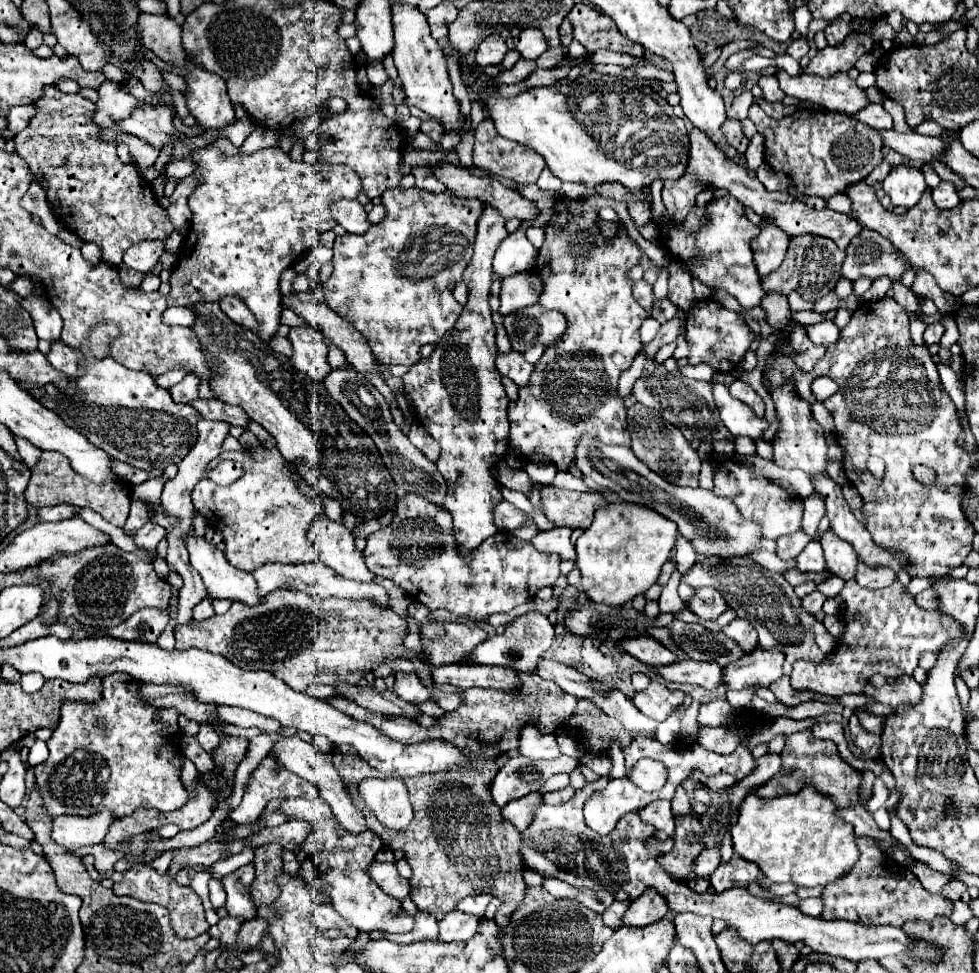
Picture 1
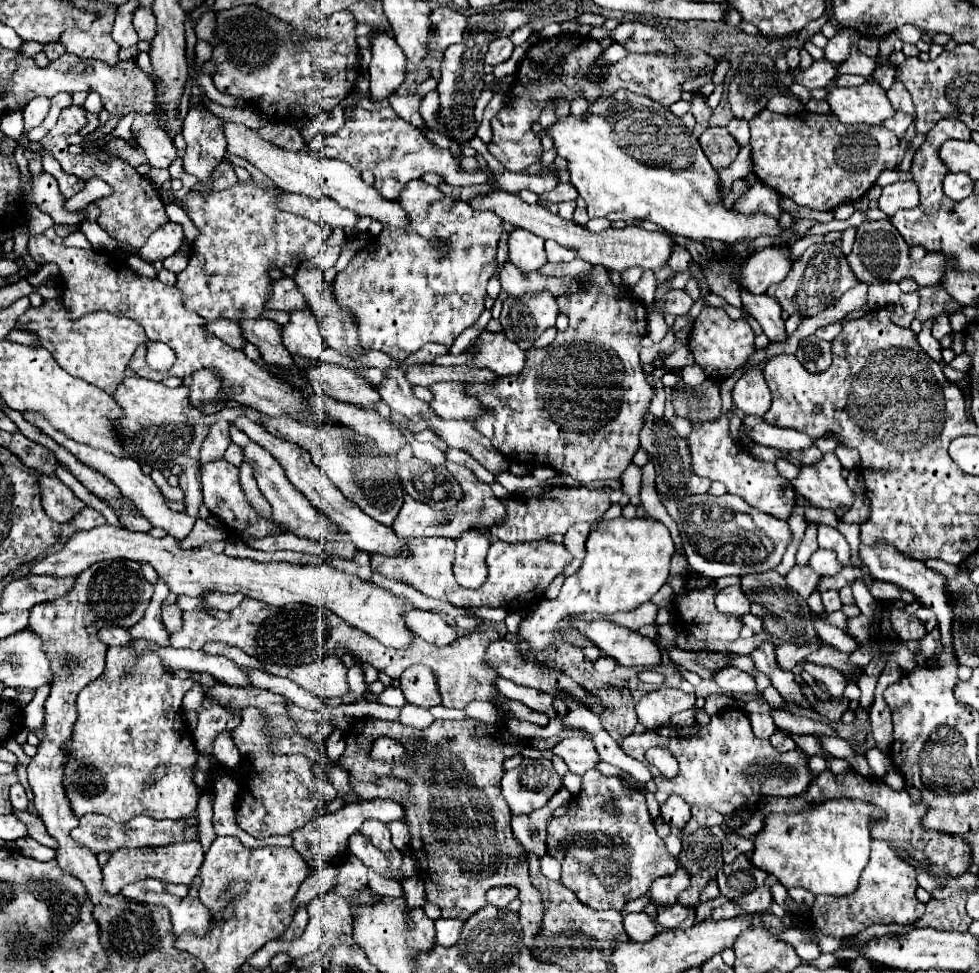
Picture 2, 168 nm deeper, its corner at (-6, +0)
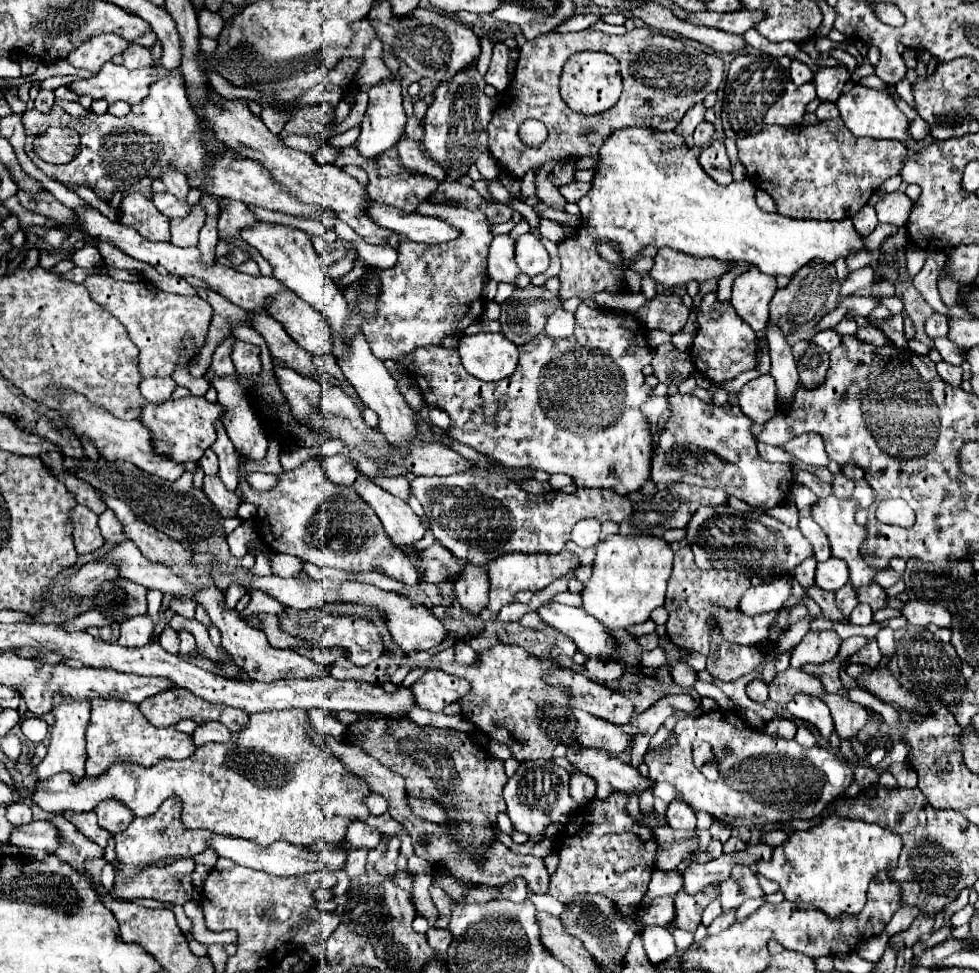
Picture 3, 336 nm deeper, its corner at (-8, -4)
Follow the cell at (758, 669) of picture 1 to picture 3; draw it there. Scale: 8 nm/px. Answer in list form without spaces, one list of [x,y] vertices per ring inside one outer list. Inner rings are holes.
[[[832,630],[808,632],[792,650],[790,666],[804,668],[806,664],[824,664],[840,650],[840,638]]]

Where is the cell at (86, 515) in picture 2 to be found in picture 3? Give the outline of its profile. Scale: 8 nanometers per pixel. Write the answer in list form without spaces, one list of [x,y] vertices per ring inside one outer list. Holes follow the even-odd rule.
[[[106,510],[106,512],[100,514],[98,526],[100,526],[102,538],[104,538],[104,548],[106,548],[106,550],[108,550],[108,546],[126,540],[126,536],[122,534],[122,526],[120,526],[118,518],[114,518],[114,512],[112,512],[112,510]]]

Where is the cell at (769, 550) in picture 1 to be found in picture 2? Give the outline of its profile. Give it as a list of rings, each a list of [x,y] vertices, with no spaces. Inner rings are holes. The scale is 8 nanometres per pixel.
[[[794,566],[790,570],[790,574],[786,576],[786,582],[796,590],[800,592],[802,598],[808,598],[812,592],[818,590],[818,582],[820,582],[820,576],[814,574],[814,570],[810,566]]]

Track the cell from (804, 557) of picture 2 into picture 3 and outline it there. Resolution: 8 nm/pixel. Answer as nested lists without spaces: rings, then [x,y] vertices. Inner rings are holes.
[[[812,556],[812,558],[806,558],[802,564],[798,564],[796,568],[794,568],[794,578],[804,586],[804,588],[808,588],[808,586],[812,586],[814,584],[814,568],[816,568],[816,558]]]

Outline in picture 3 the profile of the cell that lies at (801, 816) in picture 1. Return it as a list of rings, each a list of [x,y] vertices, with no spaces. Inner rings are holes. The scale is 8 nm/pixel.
[[[826,816],[808,830],[794,830],[788,840],[774,848],[770,860],[756,864],[758,874],[780,884],[784,896],[792,902],[810,902],[828,916],[842,912],[856,914],[866,904],[866,890],[878,870],[896,866],[902,840],[896,832],[864,820]]]

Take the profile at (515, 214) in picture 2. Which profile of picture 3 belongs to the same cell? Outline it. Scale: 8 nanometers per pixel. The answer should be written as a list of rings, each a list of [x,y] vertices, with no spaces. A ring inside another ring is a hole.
[[[666,246],[660,248],[652,260],[654,260],[654,264],[652,264],[650,276],[652,276],[658,284],[662,284],[664,288],[682,286],[682,284],[688,284],[690,280],[704,282],[704,280],[708,280],[708,278],[720,278],[722,274],[728,272],[728,264],[726,264],[726,262],[720,262],[720,260],[716,260],[716,258],[692,258],[692,254],[676,252],[676,250],[666,248]]]

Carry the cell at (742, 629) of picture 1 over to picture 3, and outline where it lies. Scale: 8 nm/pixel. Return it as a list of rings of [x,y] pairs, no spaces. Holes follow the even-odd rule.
[[[800,692],[800,694],[794,696],[792,702],[786,704],[786,708],[788,708],[788,712],[792,716],[796,716],[796,718],[800,718],[804,722],[810,722],[812,726],[816,726],[824,738],[828,738],[834,732],[832,714],[830,714],[828,706],[822,700],[810,696],[810,694]]]

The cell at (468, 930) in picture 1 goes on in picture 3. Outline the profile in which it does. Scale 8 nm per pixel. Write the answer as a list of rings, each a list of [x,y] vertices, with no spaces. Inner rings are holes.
[[[430,928],[430,930],[426,932],[426,938],[428,938],[428,944],[430,944],[436,952],[444,954],[444,952],[448,950],[450,942],[452,942],[452,932],[450,932],[450,930],[444,930],[444,928]]]

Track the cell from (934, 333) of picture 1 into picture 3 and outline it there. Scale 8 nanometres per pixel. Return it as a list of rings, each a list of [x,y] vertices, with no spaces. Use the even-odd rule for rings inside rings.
[[[932,314],[926,320],[926,334],[930,338],[938,338],[938,336],[948,336],[948,318],[944,314]]]

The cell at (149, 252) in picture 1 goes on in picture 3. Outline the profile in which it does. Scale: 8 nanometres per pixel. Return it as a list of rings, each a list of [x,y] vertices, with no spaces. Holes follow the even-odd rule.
[[[196,204],[192,208],[190,216],[170,220],[170,242],[180,246],[180,248],[196,246],[198,244],[198,232],[200,232],[202,224],[204,224],[204,210]]]

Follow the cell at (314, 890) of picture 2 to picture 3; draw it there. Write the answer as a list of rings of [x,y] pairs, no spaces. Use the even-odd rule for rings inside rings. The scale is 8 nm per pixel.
[[[350,850],[348,852],[348,862],[346,862],[346,874],[348,878],[358,878],[366,872],[366,856],[368,856],[368,850]]]

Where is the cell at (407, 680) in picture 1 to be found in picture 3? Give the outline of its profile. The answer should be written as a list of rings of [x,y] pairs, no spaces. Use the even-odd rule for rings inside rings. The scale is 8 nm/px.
[[[428,670],[412,684],[410,690],[416,698],[416,706],[430,712],[442,712],[448,704],[468,694],[470,684],[442,670]]]

